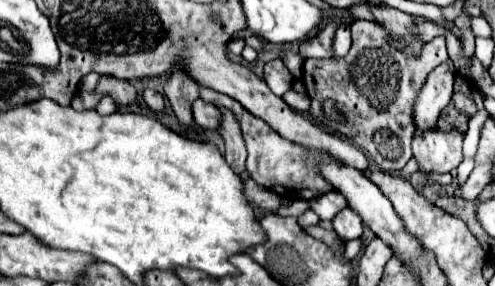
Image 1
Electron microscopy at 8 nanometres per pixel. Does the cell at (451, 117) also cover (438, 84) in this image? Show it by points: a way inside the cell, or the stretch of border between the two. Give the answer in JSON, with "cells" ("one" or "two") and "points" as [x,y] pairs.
{"cells":"two","points":[[437,128],[437,121],[440,117],[440,114],[444,111],[444,108],[446,108],[446,106],[452,100]]}

